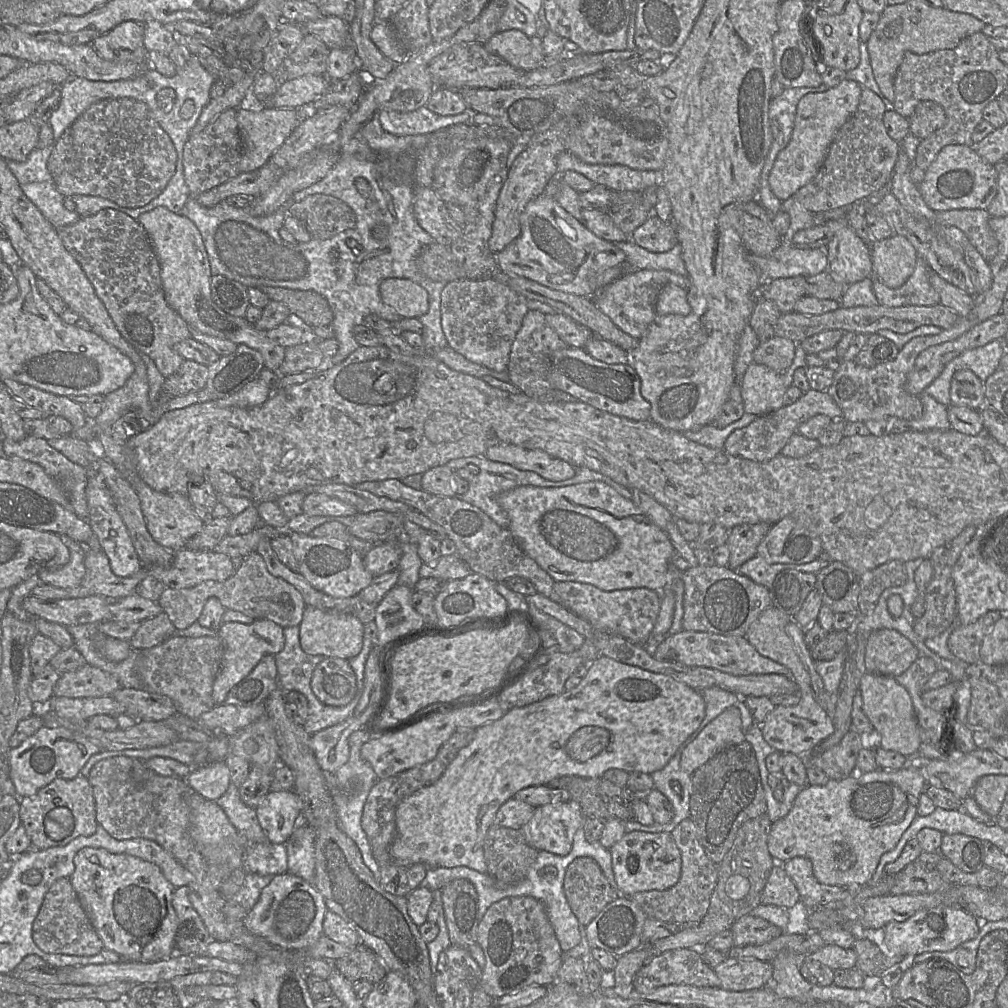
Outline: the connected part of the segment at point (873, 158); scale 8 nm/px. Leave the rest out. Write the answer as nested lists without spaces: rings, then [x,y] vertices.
[[[863,88],[856,112],[837,132],[828,155],[816,176],[800,188],[793,197],[812,213],[824,213],[844,206],[851,206],[859,201],[865,201],[875,192],[887,187],[898,158],[900,144],[887,133],[883,117],[886,112],[883,100],[869,88]]]

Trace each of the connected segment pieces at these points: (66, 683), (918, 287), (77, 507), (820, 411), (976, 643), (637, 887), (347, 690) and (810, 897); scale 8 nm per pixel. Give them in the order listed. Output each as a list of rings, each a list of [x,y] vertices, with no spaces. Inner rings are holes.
[[[86,664],[74,671],[61,674],[53,695],[68,698],[93,698],[111,696],[123,688],[111,674]]]
[[[918,257],[914,272],[898,288],[889,288],[874,275],[872,288],[878,304],[888,307],[898,306],[932,306],[940,303],[940,297],[929,282],[929,267]]]
[[[26,436],[23,440],[15,442],[4,438],[1,443],[7,457],[18,457],[23,460],[39,464],[45,472],[55,479],[67,493],[73,511],[82,519],[88,519],[88,504],[86,486],[89,478],[89,469],[70,461],[62,453],[51,447],[44,438]]]
[[[813,389],[804,393],[795,403],[765,415],[757,415],[748,426],[733,431],[724,443],[723,450],[732,456],[741,457],[755,462],[767,462],[777,455],[796,433],[800,424],[816,415],[826,415],[831,420],[842,420],[842,411],[827,391]]]
[[[992,610],[980,616],[973,623],[960,624],[948,638],[947,644],[951,652],[967,664],[980,662],[980,648],[983,638],[1004,614],[1006,613]]]
[[[628,832],[609,850],[616,885],[620,893],[625,896],[651,890],[669,889],[676,885],[681,877],[681,852],[669,832]]]
[[[326,657],[315,667],[310,686],[320,702],[341,707],[355,696],[356,675],[348,660]]]
[[[795,857],[782,864],[785,872],[795,883],[800,901],[809,909],[823,906],[848,895],[849,889],[825,885],[817,881],[812,863],[805,857]]]

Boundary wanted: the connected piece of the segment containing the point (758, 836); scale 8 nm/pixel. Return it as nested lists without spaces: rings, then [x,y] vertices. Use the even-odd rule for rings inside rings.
[[[765,813],[741,825],[730,850],[718,865],[718,880],[706,915],[697,923],[682,925],[682,929],[674,935],[645,942],[651,944],[651,957],[672,949],[702,947],[716,934],[731,930],[735,921],[749,915],[761,904],[762,892],[774,866],[767,847],[771,824]]]

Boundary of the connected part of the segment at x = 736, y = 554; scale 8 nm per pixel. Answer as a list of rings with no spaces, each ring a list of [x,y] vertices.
[[[768,523],[741,524],[729,530],[727,545],[730,550],[728,567],[737,570],[757,554],[757,548],[772,525]]]

